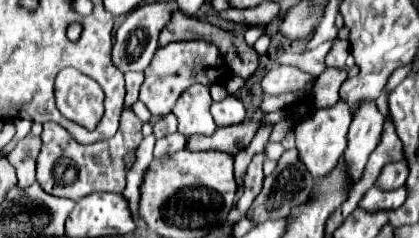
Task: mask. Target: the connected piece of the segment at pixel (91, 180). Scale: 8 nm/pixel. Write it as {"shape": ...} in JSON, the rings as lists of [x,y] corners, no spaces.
{"shape":[[[124,108],[118,132],[112,138],[94,144],[80,144],[60,124],[46,122],[42,132],[42,150],[40,150],[36,180],[48,194],[70,198],[74,202],[92,192],[122,194],[126,186],[124,156],[140,146],[142,140],[140,130],[142,130],[142,120],[130,108]]]}

